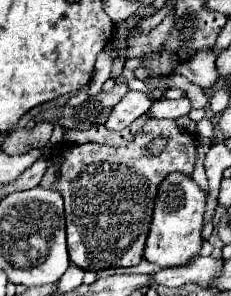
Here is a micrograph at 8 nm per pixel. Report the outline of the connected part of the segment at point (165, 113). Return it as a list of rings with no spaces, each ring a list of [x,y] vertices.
[[[182,96],[178,100],[160,100],[160,102],[154,102],[152,108],[148,110],[150,118],[180,118],[180,116],[186,116],[188,112],[192,110],[192,104],[190,104],[190,98],[188,96]]]

